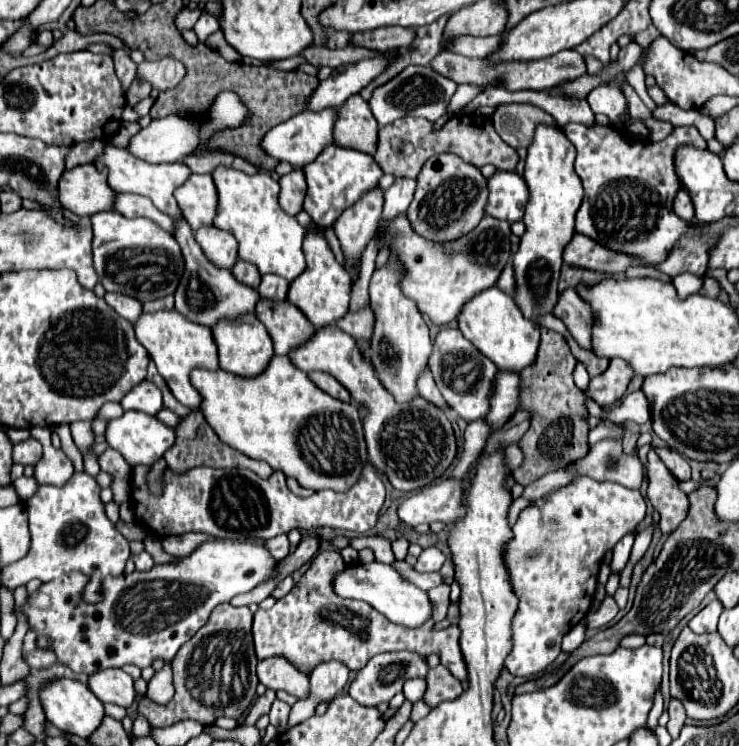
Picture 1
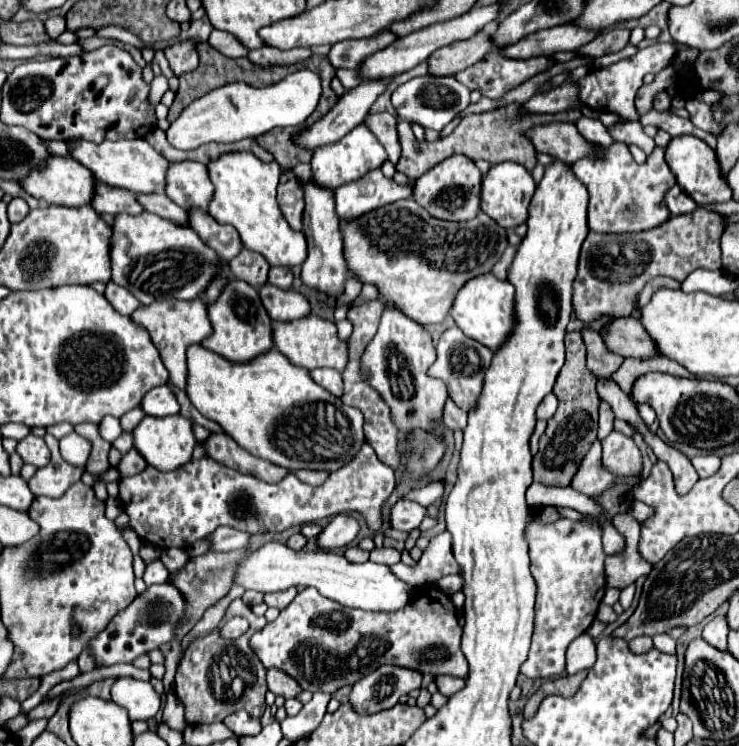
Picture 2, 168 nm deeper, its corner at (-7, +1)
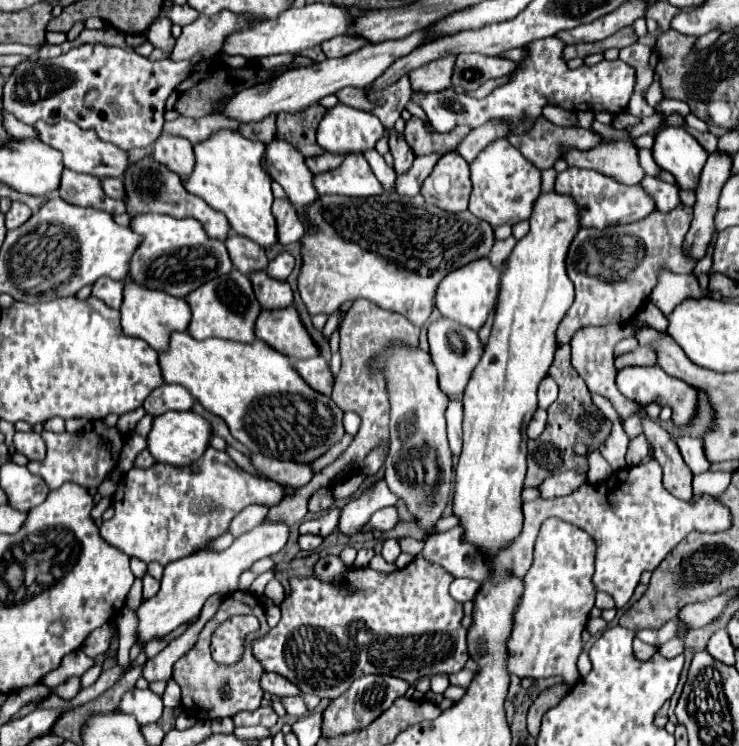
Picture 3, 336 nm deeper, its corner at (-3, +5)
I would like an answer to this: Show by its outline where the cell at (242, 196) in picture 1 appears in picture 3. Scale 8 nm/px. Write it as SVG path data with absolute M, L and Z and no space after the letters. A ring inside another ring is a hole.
M220 129L212 133L206 141L194 145L196 165L194 171L182 181L184 189L192 195L202 197L212 209L222 211L230 221L232 231L244 235L258 243L260 247L270 247L276 243L276 221L272 217L272 179L262 167L264 145L242 137L238 131Z

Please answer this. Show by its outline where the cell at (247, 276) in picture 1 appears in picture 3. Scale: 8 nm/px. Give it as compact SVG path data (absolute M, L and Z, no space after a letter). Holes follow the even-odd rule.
M230 235L224 243L226 243L226 249L230 253L234 267L240 273L250 275L252 271L266 269L266 265L268 265L266 251L260 245L256 245L254 241L248 241L246 237L240 237L240 235Z

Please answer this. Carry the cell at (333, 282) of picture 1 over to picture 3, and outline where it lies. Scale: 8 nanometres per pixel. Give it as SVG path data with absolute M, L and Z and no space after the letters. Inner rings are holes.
M274 137L270 143L266 143L262 165L272 181L282 185L298 213L302 213L306 205L316 201L318 193L312 185L312 173L306 167L302 153L298 153L294 145Z

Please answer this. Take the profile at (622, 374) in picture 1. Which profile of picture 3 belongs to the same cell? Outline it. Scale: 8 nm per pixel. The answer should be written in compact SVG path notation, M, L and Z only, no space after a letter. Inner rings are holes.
M640 345L632 353L616 357L616 369L630 365L654 365L654 363L656 363L656 351L652 349L652 345Z

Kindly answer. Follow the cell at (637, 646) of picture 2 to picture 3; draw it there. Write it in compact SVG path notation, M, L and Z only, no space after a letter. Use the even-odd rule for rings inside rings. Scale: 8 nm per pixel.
M634 639L634 655L638 657L638 659L648 659L648 657L652 657L656 653L656 649L654 649L654 645L646 645L646 643L642 643L640 639Z

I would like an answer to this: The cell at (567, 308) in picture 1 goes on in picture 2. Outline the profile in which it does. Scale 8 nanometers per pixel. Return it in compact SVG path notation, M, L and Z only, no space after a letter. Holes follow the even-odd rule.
M628 317L610 319L600 327L600 337L606 341L612 353L620 353L622 357L652 357L656 355L654 343L644 331L644 327Z

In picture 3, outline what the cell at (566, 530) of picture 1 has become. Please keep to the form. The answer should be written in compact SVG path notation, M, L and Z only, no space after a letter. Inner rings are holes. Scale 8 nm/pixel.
M550 517L542 523L534 563L524 577L524 593L512 615L512 633L508 637L508 671L512 675L520 679L560 675L568 687L580 679L576 669L578 655L582 653L580 633L586 629L596 595L592 585L594 553L596 543L580 527L558 517Z

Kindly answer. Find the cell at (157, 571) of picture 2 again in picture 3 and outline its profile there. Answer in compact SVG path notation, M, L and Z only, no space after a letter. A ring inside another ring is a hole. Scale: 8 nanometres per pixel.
M146 575L144 577L144 593L142 593L142 601L146 601L146 599L150 599L150 597L154 597L158 591L160 591L160 583L154 579L154 577L150 577L150 575Z

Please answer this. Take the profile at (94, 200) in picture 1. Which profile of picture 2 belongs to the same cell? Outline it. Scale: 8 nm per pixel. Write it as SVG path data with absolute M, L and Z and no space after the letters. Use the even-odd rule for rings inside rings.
M52 155L20 183L32 197L42 197L48 205L82 207L90 205L92 197L96 195L96 181L92 181L92 173L88 173L88 169L84 169L84 165L80 165L78 161L72 161L72 157Z

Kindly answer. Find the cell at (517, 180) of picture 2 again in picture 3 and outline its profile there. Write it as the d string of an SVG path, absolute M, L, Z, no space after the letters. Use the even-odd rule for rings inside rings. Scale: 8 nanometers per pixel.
M496 139L470 163L470 181L474 189L468 211L482 221L488 221L492 227L514 225L532 215L532 207L540 197L542 171L536 169L524 155L520 155L518 149L506 139Z

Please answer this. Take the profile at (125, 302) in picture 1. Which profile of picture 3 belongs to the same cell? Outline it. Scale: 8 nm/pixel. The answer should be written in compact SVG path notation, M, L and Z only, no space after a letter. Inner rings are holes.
M100 277L100 281L96 281L92 287L92 297L98 297L112 309L120 309L124 297L122 293L124 293L124 281L114 281L108 277Z

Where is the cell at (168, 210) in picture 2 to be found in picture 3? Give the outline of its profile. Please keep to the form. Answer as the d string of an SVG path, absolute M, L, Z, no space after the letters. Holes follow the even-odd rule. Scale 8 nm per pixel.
M104 177L104 179L102 179L102 185L104 185L104 193L108 193L108 197L112 197L112 199L124 199L122 179Z

